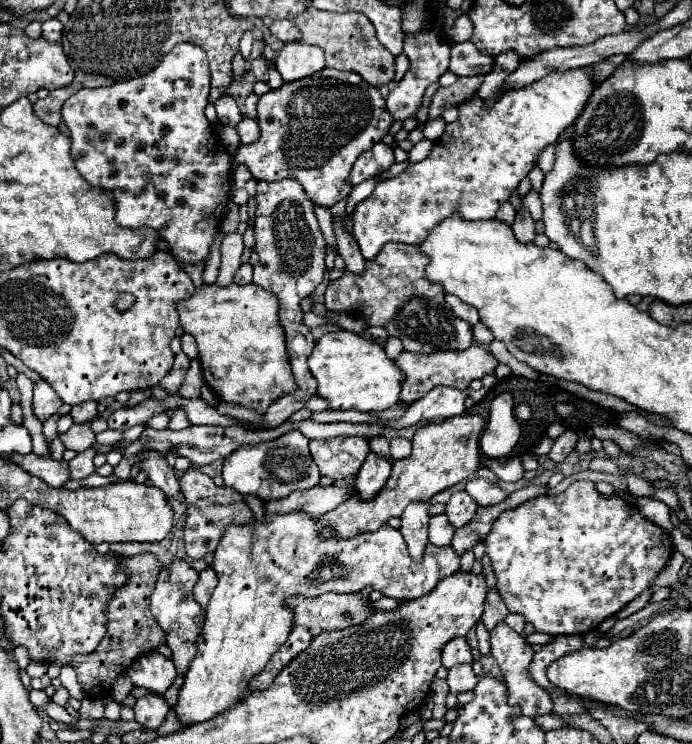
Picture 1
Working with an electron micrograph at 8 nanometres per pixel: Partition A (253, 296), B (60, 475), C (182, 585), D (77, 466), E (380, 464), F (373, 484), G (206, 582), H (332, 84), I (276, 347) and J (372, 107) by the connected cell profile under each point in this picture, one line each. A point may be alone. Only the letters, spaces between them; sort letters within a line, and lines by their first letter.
A I
B
C
D
E F
G
H J

